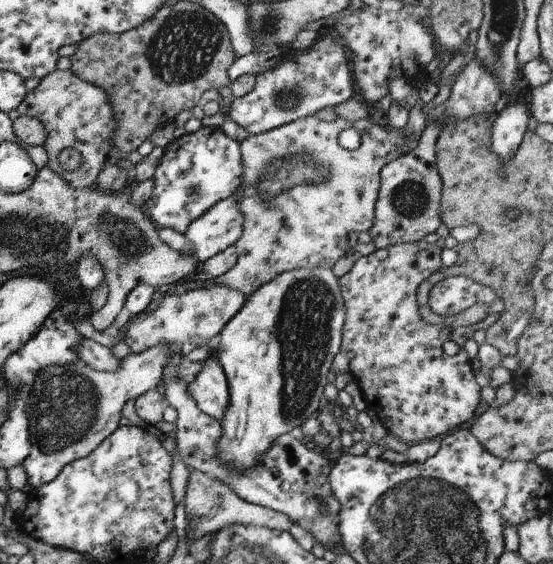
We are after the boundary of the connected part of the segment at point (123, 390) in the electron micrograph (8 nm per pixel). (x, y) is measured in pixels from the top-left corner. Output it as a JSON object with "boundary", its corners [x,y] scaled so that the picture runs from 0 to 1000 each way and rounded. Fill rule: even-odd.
{"boundary":[[[295,608],[253,628],[226,631],[215,654],[201,661],[165,654],[145,638],[127,649],[76,654],[61,676],[49,723],[54,801],[38,828],[51,858],[67,867],[89,856],[116,824],[170,798],[213,757],[222,716],[278,690],[304,633],[302,610]]]}

